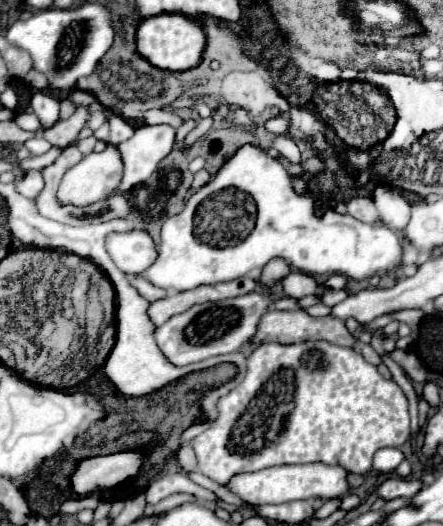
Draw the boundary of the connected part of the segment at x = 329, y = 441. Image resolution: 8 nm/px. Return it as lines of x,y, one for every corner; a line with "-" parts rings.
305,341
305,343
295,343
295,345
279,345
279,343
261,343
247,359
249,371
245,381
235,387
229,395
219,399
219,419
215,421
215,425
211,429
207,429
205,433
201,433
199,437
193,439
193,449
199,461
199,471
207,477
211,477
213,481
227,485
227,481
231,481
231,477
235,477
235,473
251,473
251,471
259,471
265,467
273,467
273,465
293,465
293,463
329,463
329,465
343,465
345,469
349,469
351,473
359,473
365,475
371,469
373,463
373,455
383,449
383,447
401,447
407,439
409,439
409,403
407,397
403,393
403,389
393,381
393,379
385,379
375,365
371,365
369,361
365,361
359,353
355,353
353,349
347,347
337,347
331,345
327,341

